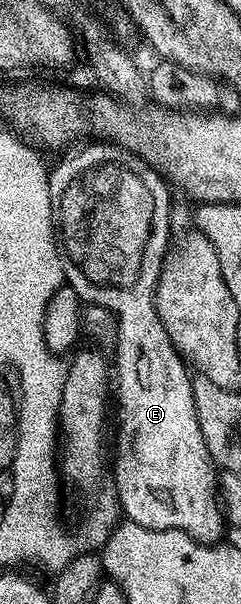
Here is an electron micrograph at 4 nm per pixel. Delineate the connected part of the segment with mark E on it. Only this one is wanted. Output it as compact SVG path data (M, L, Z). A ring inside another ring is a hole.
M114 142L99 143L103 144L87 144L84 148L77 149L76 152L68 151L63 154L68 154L68 156L61 157L56 162L55 168L53 164L47 181L49 182L49 198L51 199L51 217L55 223L55 238L59 245L59 255L63 258L63 274L66 283L79 295L80 301L107 309L113 317L114 323L119 323L115 328L115 364L113 360L113 372L117 377L117 384L119 380L119 445L115 448L115 492L119 495L117 504L122 515L124 512L127 515L124 517L132 524L176 528L182 532L188 532L200 544L214 544L224 539L223 524L225 525L225 513L221 507L220 497L217 495L217 476L215 480L217 465L211 459L205 438L201 434L197 409L194 405L193 386L191 385L192 373L187 373L188 365L185 363L184 357L180 356L178 350L173 346L173 342L155 309L155 287L159 285L159 271L162 268L169 241L173 236L170 226L172 189L169 187L168 181L154 168L150 168L140 156L133 155L127 148L122 148Z

